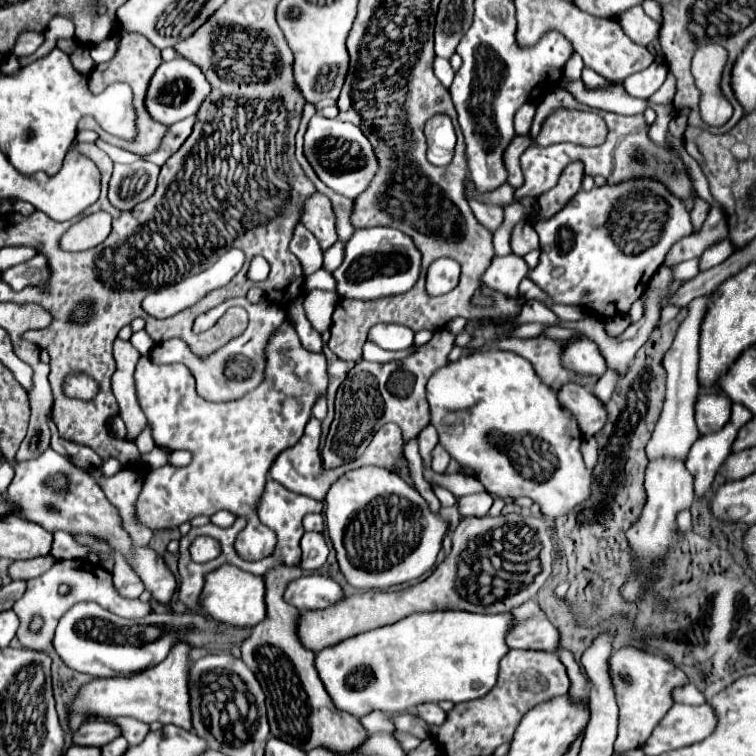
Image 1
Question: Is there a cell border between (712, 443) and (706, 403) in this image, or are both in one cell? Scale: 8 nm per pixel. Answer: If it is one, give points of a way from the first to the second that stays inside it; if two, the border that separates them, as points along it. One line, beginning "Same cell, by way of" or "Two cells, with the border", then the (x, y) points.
Two cells, with the border (700, 435), (714, 434), (721, 431), (731, 419), (731, 410), (734, 403)

